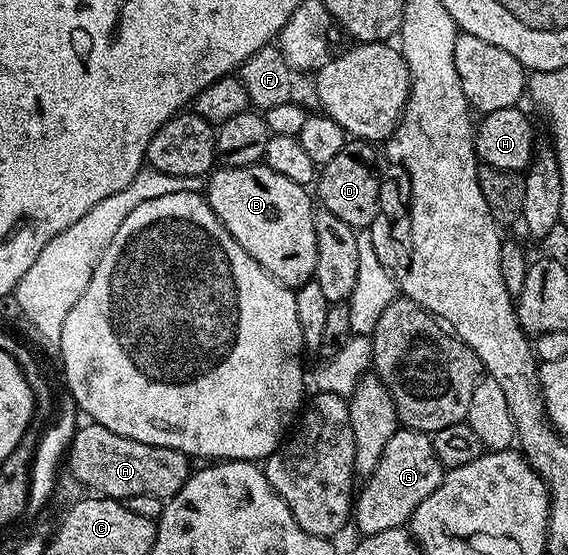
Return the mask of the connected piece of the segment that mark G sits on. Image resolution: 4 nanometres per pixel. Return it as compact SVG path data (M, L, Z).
M397 428L396 433L390 435L390 443L386 443L386 451L382 451L382 459L378 459L378 467L374 467L374 475L366 478L364 490L362 485L355 498L354 525L356 521L361 529L359 532L364 535L407 526L422 499L430 496L442 483L445 472L429 434Z

